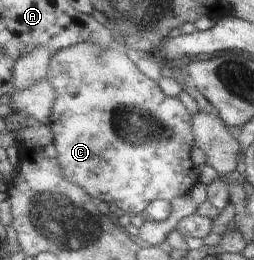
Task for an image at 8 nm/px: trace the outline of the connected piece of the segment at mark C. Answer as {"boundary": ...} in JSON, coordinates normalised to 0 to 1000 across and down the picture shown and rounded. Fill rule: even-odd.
{"boundary":[[[319,162],[256,188],[224,192],[201,219],[193,242],[193,269],[177,285],[185,315],[217,338],[220,350],[220,408],[213,412],[213,438],[201,450],[197,485],[209,496],[209,546],[217,546],[224,573],[220,615],[232,615],[248,642],[248,677],[272,700],[295,700],[303,715],[327,719],[346,735],[350,750],[366,754],[370,773],[425,777],[425,785],[457,785],[480,823],[504,819],[520,827],[555,827],[594,777],[610,765],[650,765],[657,773],[681,762],[713,762],[720,746],[740,746],[768,708],[783,700],[783,654],[776,635],[760,631],[752,612],[752,585],[764,569],[764,515],[756,512],[756,450],[720,404],[720,392],[701,377],[665,377],[650,369],[614,308],[583,300],[516,223],[496,208],[496,185],[472,177],[441,177],[406,192],[382,169],[350,162]]]}

